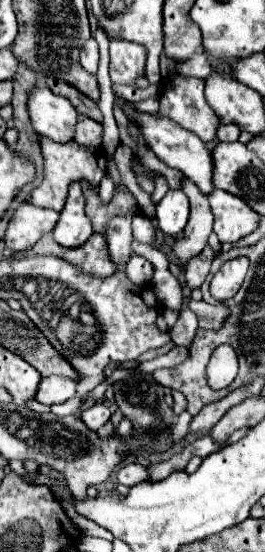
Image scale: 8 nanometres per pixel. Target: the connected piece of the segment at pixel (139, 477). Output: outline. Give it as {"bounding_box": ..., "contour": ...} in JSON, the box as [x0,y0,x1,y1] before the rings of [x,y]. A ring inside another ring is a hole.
{"bounding_box":[117,464,149,486],"contour":[[[127,464],[127,466],[123,466],[123,468],[119,470],[117,480],[119,480],[121,484],[125,484],[125,486],[135,486],[135,484],[147,482],[149,478],[147,478],[145,466],[141,466],[141,464]]]}

